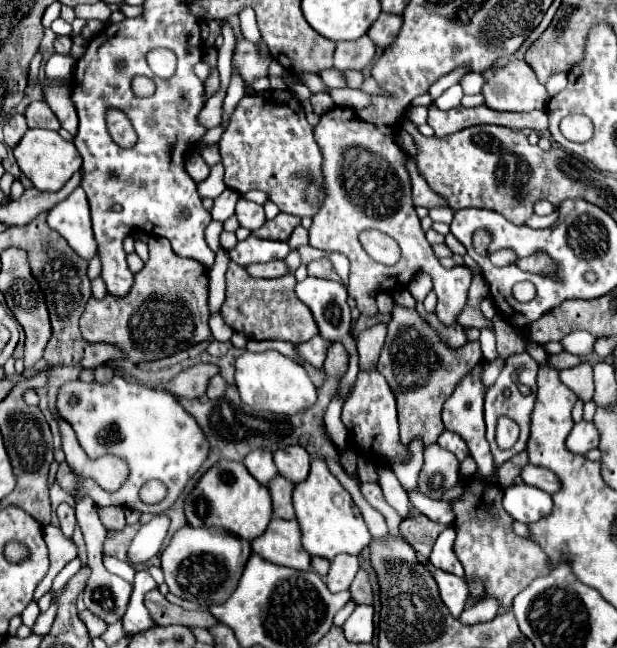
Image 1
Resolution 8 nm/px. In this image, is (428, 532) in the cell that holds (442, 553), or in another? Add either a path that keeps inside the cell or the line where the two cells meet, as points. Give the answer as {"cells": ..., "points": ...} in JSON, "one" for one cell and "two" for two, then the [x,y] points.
{"cells":"two","points":[[428,559],[429,555],[431,554],[431,551],[433,550],[437,537],[439,537],[439,535],[448,526]]}

